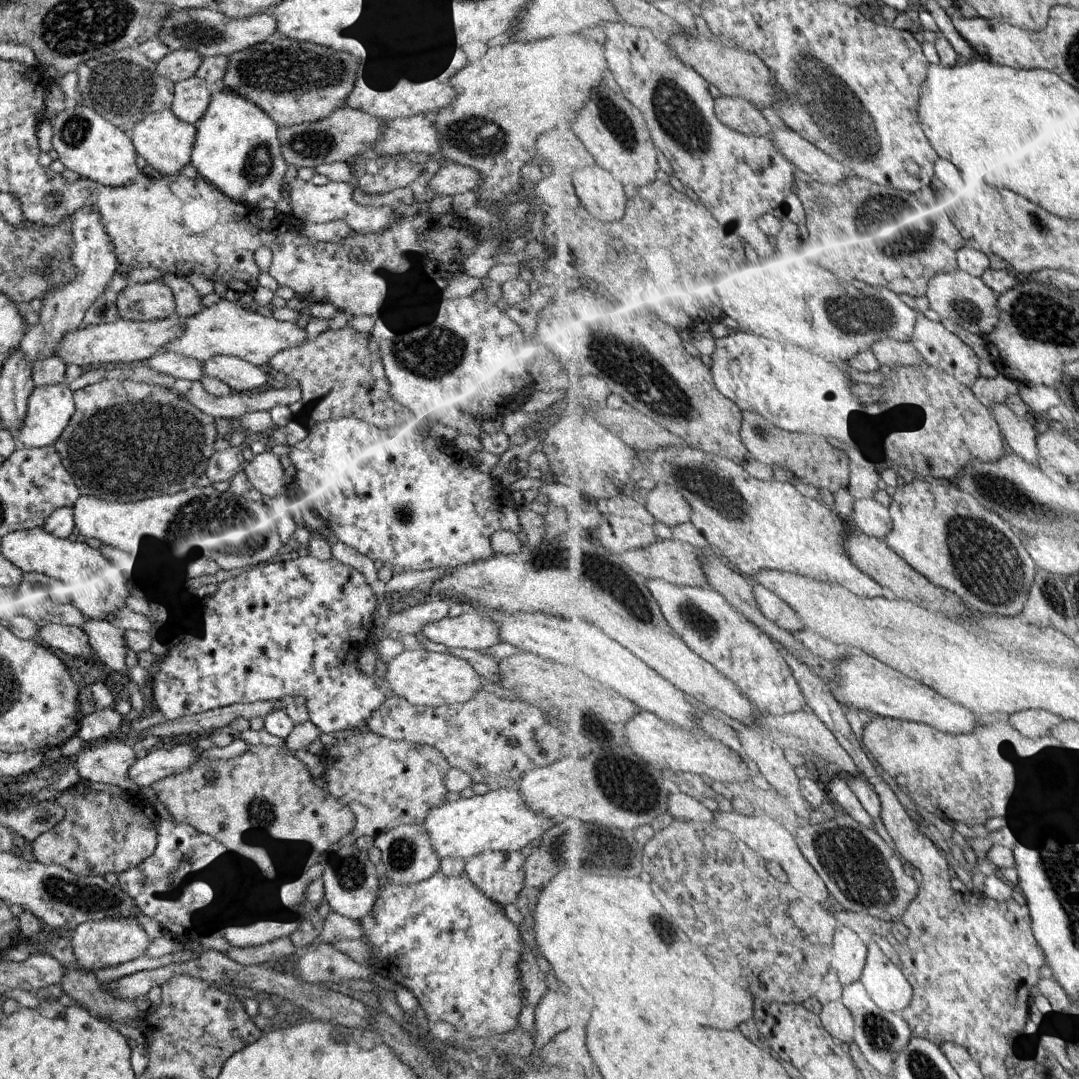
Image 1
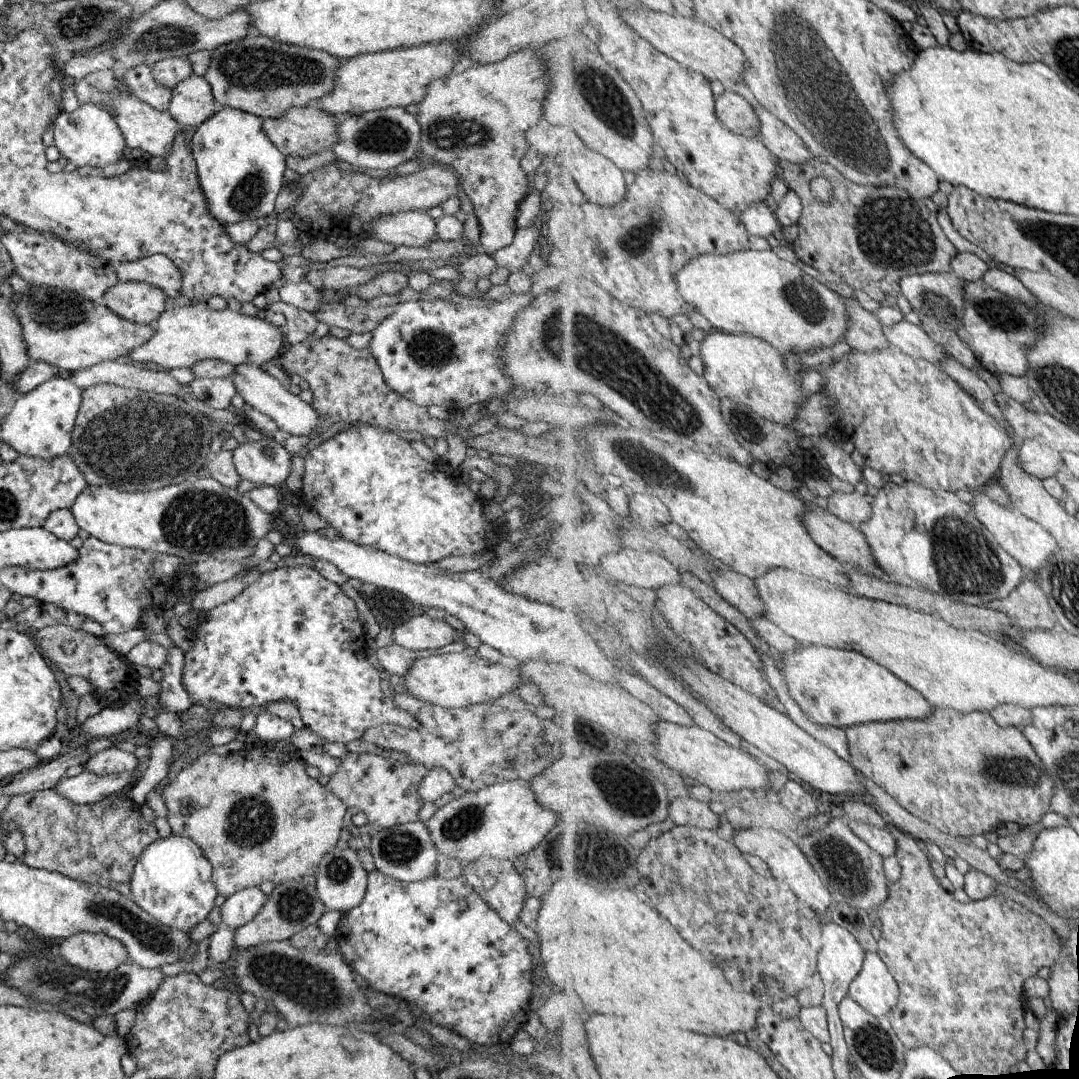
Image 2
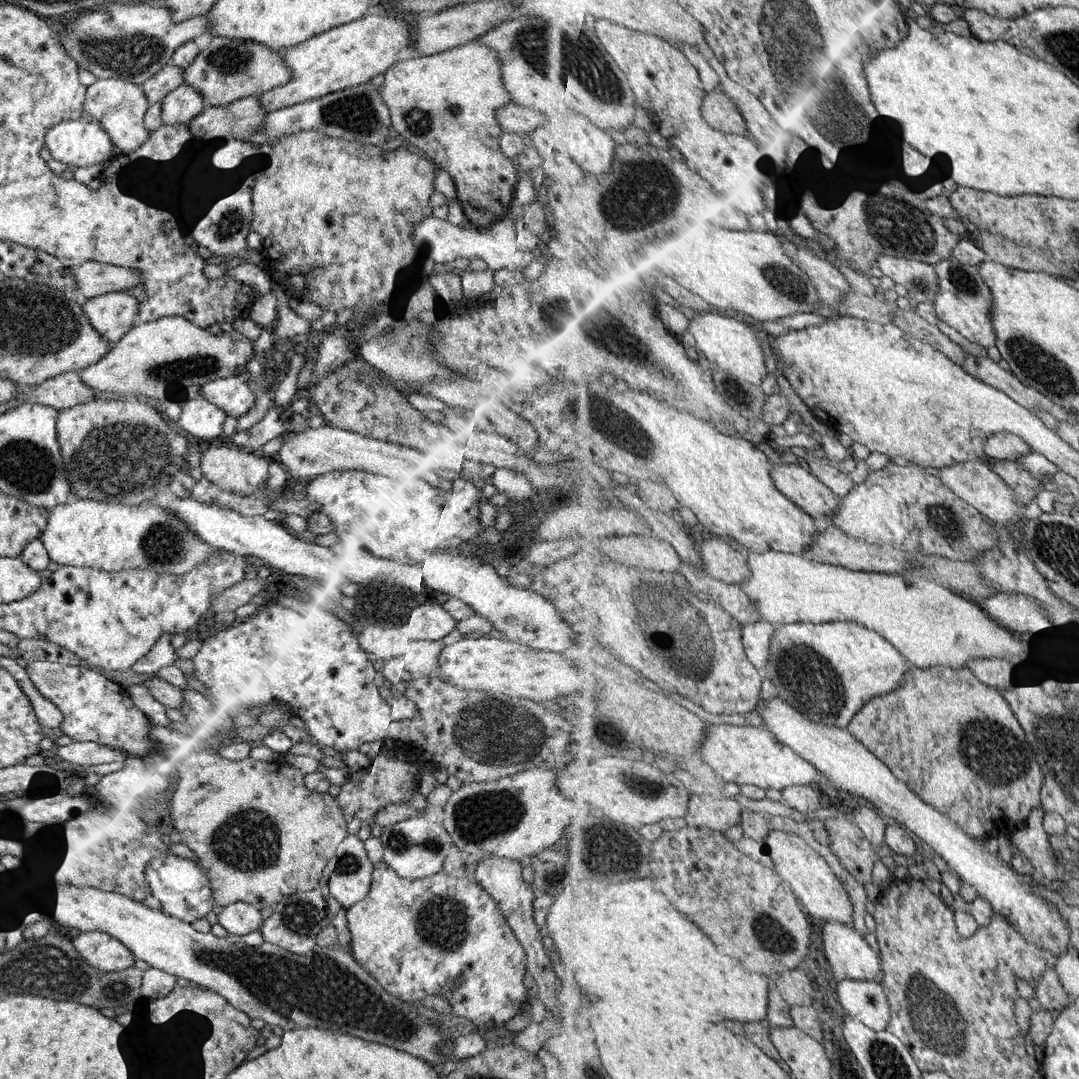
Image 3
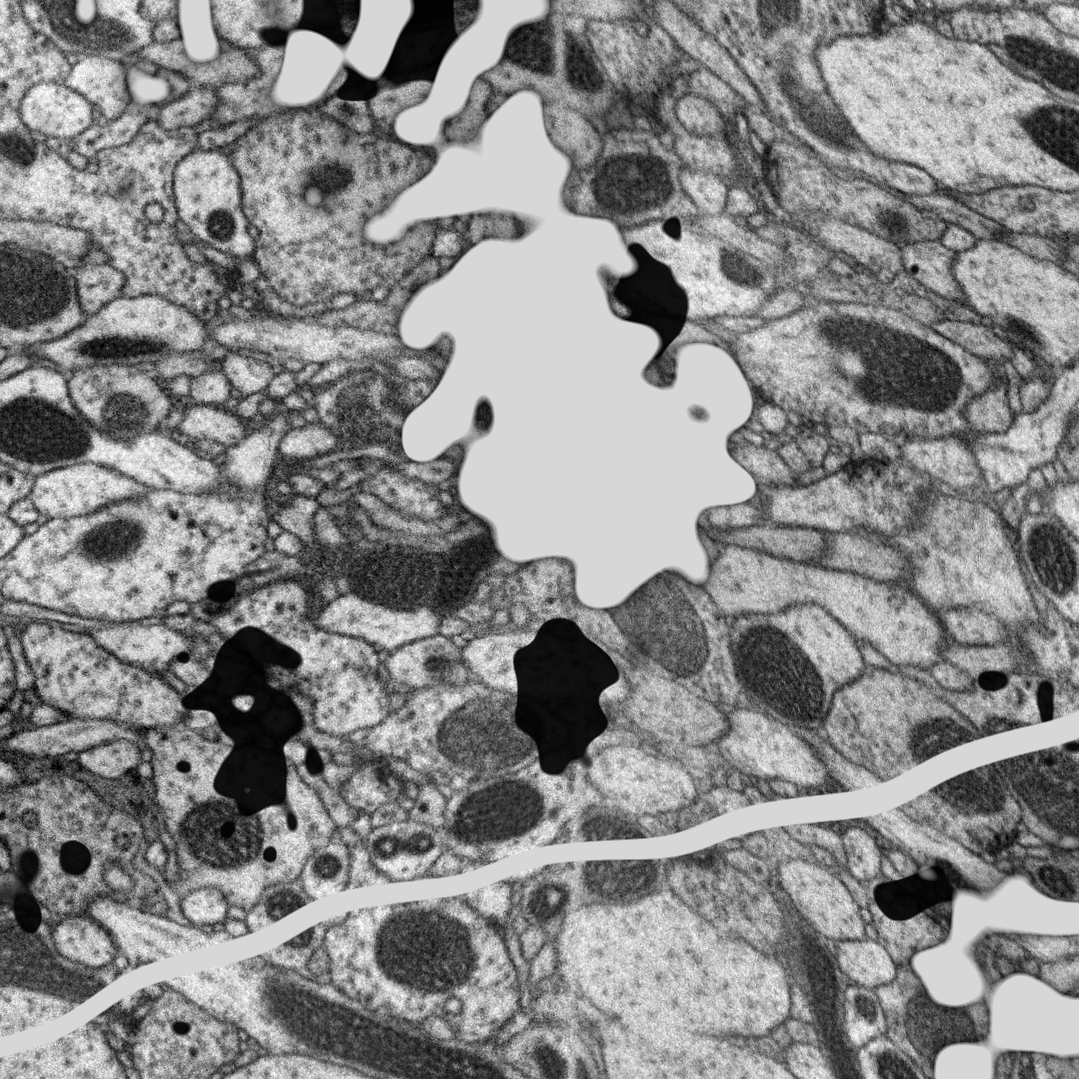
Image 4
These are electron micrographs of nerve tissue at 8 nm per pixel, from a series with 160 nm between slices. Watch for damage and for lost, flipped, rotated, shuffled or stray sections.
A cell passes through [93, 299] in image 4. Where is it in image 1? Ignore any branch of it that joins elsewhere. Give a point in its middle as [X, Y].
[150, 302]

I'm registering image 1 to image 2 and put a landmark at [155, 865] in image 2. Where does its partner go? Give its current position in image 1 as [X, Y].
[161, 862]

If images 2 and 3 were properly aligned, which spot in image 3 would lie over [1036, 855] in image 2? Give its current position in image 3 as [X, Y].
[1041, 856]

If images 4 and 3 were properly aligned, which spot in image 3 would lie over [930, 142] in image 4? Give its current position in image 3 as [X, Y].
[944, 140]

